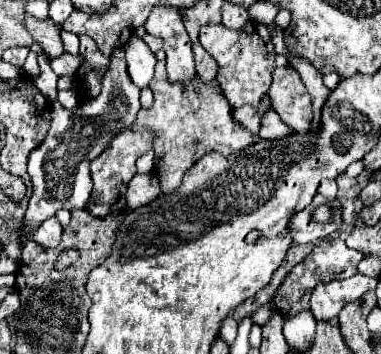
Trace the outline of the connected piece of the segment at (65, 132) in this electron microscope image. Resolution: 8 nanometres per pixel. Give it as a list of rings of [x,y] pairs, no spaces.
[[[115,49],[111,55],[109,71],[103,79],[103,89],[95,99],[85,101],[83,105],[75,109],[65,109],[57,101],[51,107],[51,129],[45,135],[45,141],[29,155],[27,161],[27,173],[31,175],[33,183],[33,195],[29,199],[29,207],[25,213],[25,219],[21,223],[19,235],[21,245],[25,245],[39,225],[53,217],[59,209],[85,209],[87,201],[91,197],[91,175],[89,175],[89,163],[105,151],[109,141],[125,127],[131,127],[131,123],[137,117],[137,111],[141,109],[139,103],[139,87],[135,87],[127,75],[125,69],[125,51]]]

